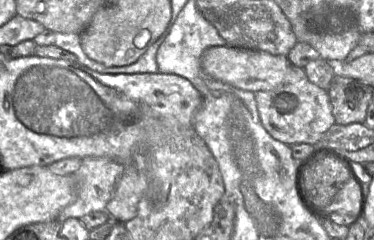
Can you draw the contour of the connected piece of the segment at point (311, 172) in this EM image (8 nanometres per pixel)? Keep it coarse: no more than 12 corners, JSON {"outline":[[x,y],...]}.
{"outline":[[318,153],[304,166],[300,187],[322,212],[351,171],[333,154]]}

